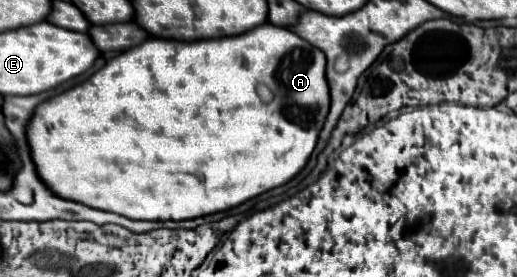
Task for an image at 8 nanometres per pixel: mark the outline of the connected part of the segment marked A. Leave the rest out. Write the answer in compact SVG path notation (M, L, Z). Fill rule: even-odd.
M264 23L250 29L248 33L222 39L206 41L172 41L172 39L148 39L134 49L122 51L118 57L110 59L102 69L98 69L84 83L74 85L72 89L54 95L52 99L42 101L34 109L30 125L26 125L26 139L30 141L30 157L38 169L38 177L46 181L48 189L58 191L60 197L70 197L72 201L82 201L82 205L94 205L96 209L106 209L134 221L186 221L218 211L232 209L252 197L258 197L278 185L283 185L300 173L312 155L318 133L324 125L324 119L330 109L330 89L326 85L326 57L302 41L288 29ZM258 87L266 87L270 99L262 99Z

